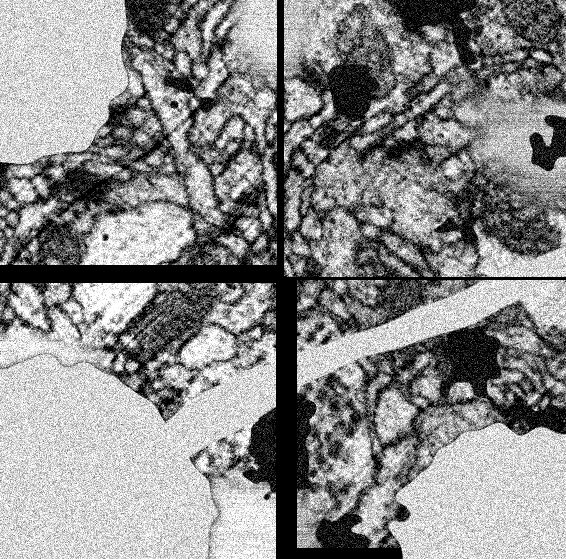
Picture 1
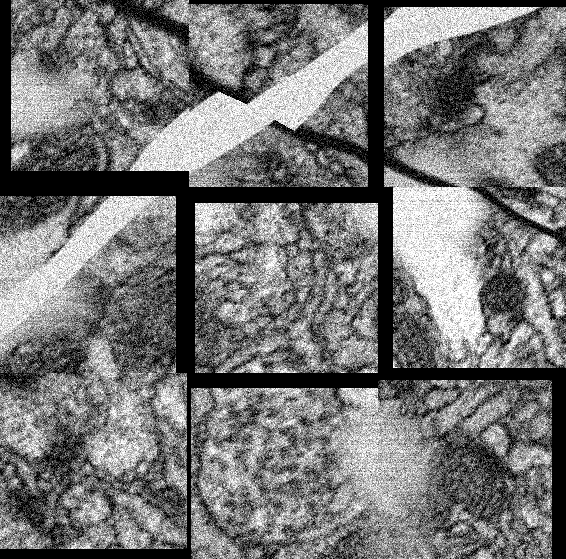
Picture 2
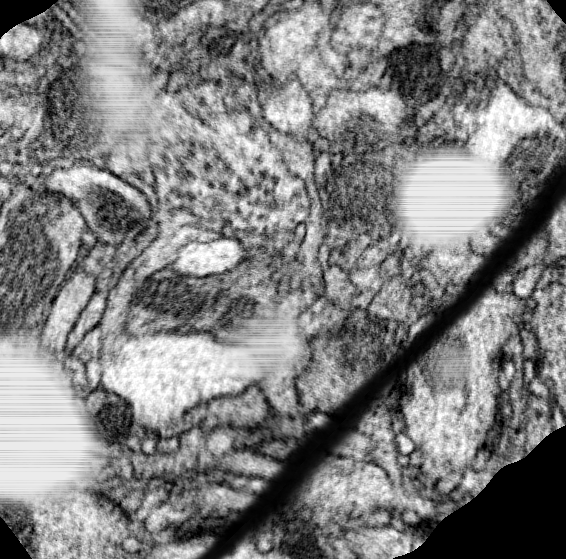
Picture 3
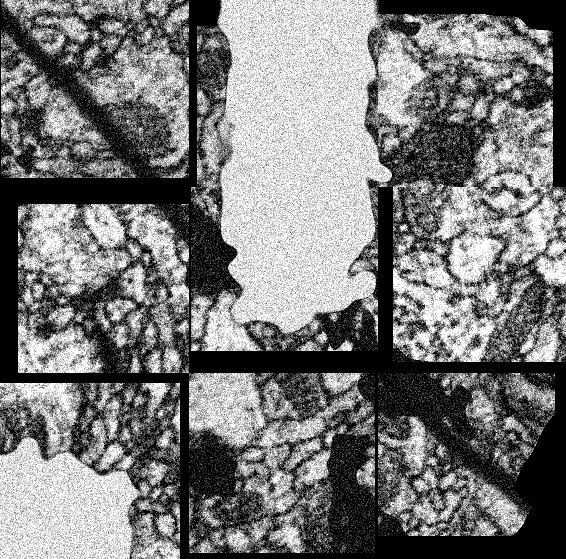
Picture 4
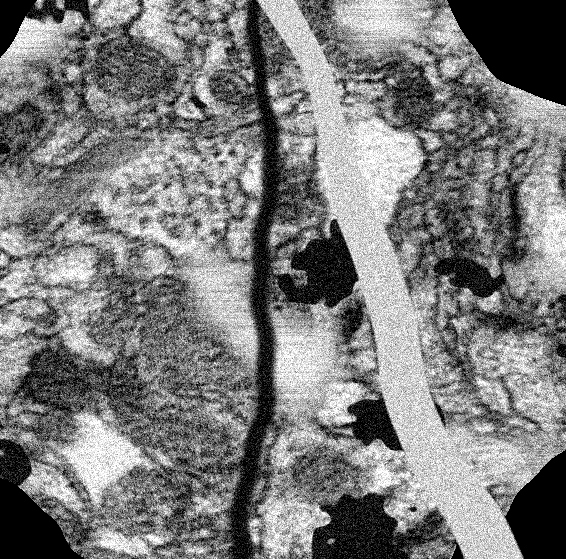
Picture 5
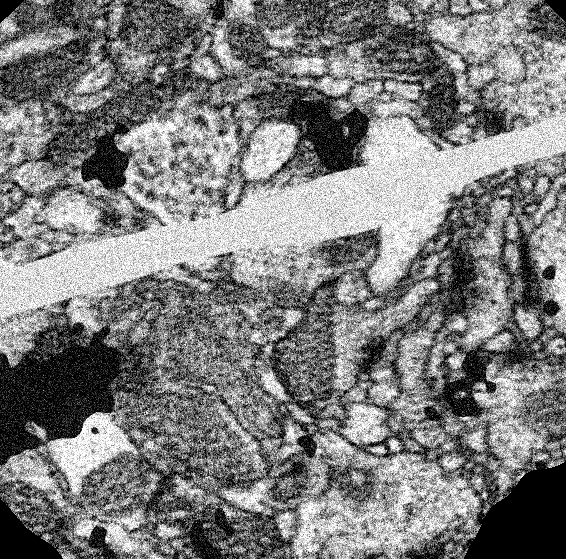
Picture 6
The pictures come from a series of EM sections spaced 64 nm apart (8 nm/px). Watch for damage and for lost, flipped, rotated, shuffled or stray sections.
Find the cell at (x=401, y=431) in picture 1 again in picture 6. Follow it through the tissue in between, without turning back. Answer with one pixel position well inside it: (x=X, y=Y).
(x=68, y=211)

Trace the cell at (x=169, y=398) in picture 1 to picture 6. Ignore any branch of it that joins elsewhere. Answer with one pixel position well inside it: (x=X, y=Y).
(x=235, y=48)

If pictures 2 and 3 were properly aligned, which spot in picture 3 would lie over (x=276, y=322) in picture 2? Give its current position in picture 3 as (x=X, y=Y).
(x=324, y=249)

